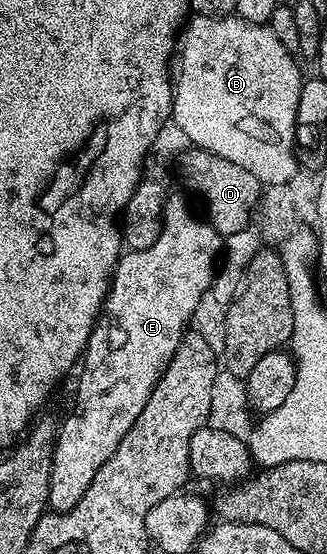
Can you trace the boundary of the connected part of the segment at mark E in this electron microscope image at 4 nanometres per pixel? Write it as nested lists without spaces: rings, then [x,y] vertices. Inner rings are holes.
[[[173,193],[170,194],[168,201],[165,203],[163,225],[155,245],[151,245],[151,249],[146,251],[126,250],[121,258],[118,259],[117,267],[113,271],[113,277],[109,280],[109,292],[105,295],[105,302],[100,315],[97,317],[97,324],[93,327],[91,337],[85,346],[85,354],[79,363],[81,376],[77,379],[77,396],[73,399],[73,412],[65,420],[60,420],[57,429],[57,444],[53,447],[53,464],[49,474],[49,507],[53,511],[69,511],[79,503],[79,497],[83,497],[83,493],[87,493],[87,485],[91,485],[91,481],[95,481],[95,473],[99,473],[99,469],[109,460],[111,453],[115,453],[115,449],[119,449],[119,441],[123,441],[123,437],[127,437],[127,429],[131,429],[131,425],[135,425],[135,417],[139,417],[139,413],[143,413],[143,405],[147,405],[147,397],[151,397],[155,385],[161,379],[161,374],[167,369],[171,357],[175,357],[175,353],[181,344],[181,339],[187,333],[187,328],[192,321],[192,314],[195,312],[195,305],[198,304],[199,299],[204,294],[211,291],[213,276],[217,274],[219,260],[222,258],[222,255],[222,235],[204,218],[198,217],[196,219],[193,216],[192,209],[189,208],[188,201],[183,196]]]

